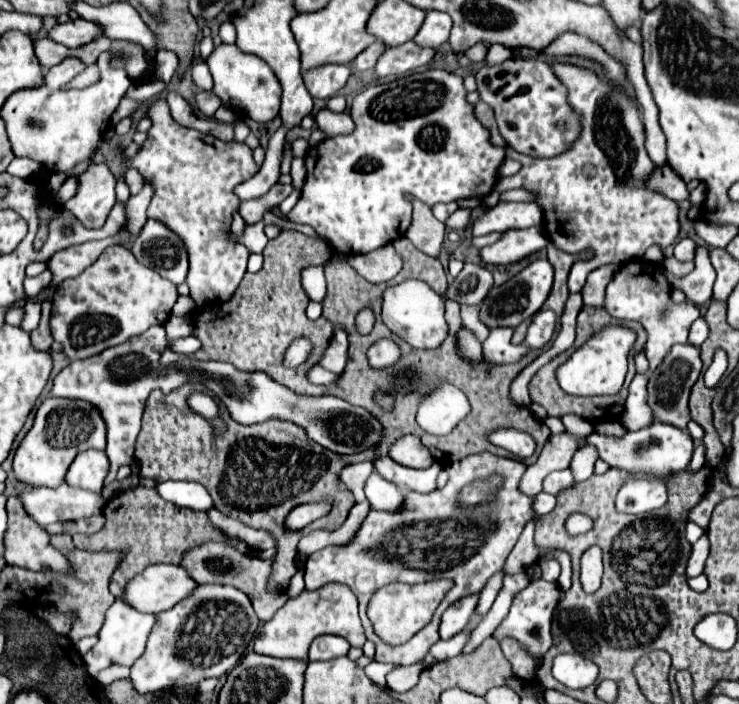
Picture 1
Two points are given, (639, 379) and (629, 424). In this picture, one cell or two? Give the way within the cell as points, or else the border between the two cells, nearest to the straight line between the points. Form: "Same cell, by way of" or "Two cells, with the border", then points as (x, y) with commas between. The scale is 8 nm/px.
Same cell, by way of (639, 398)

